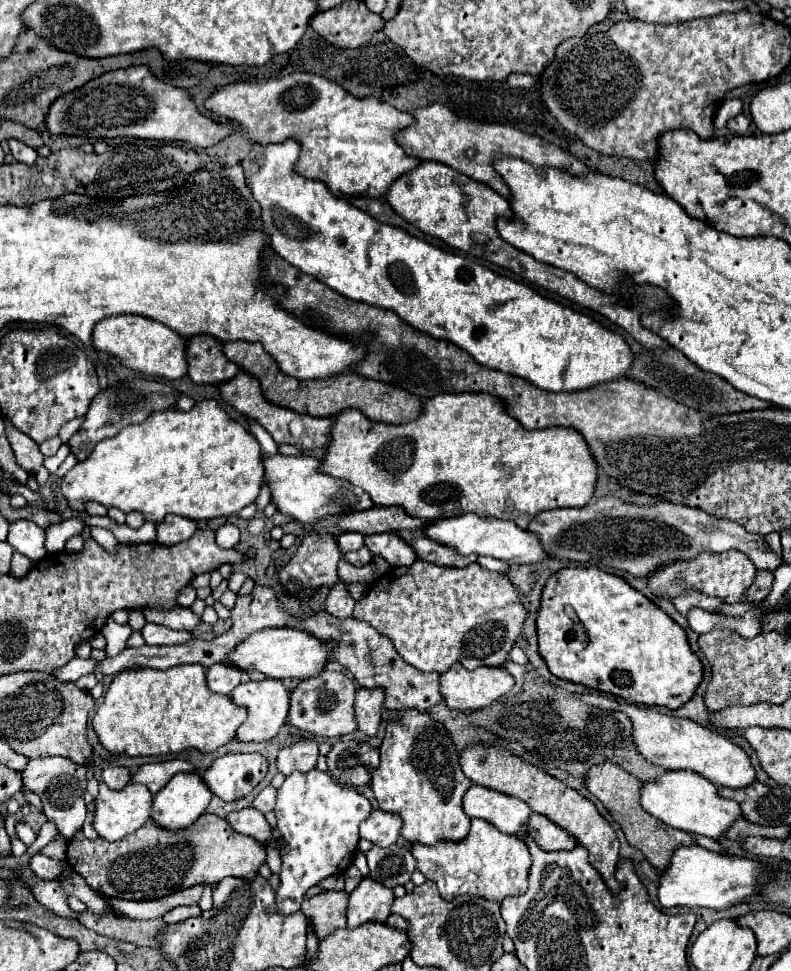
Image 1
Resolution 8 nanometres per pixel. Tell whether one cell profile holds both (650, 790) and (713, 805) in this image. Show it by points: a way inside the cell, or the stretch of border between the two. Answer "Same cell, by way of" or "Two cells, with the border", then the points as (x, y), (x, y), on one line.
Same cell, by way of (705, 808)

